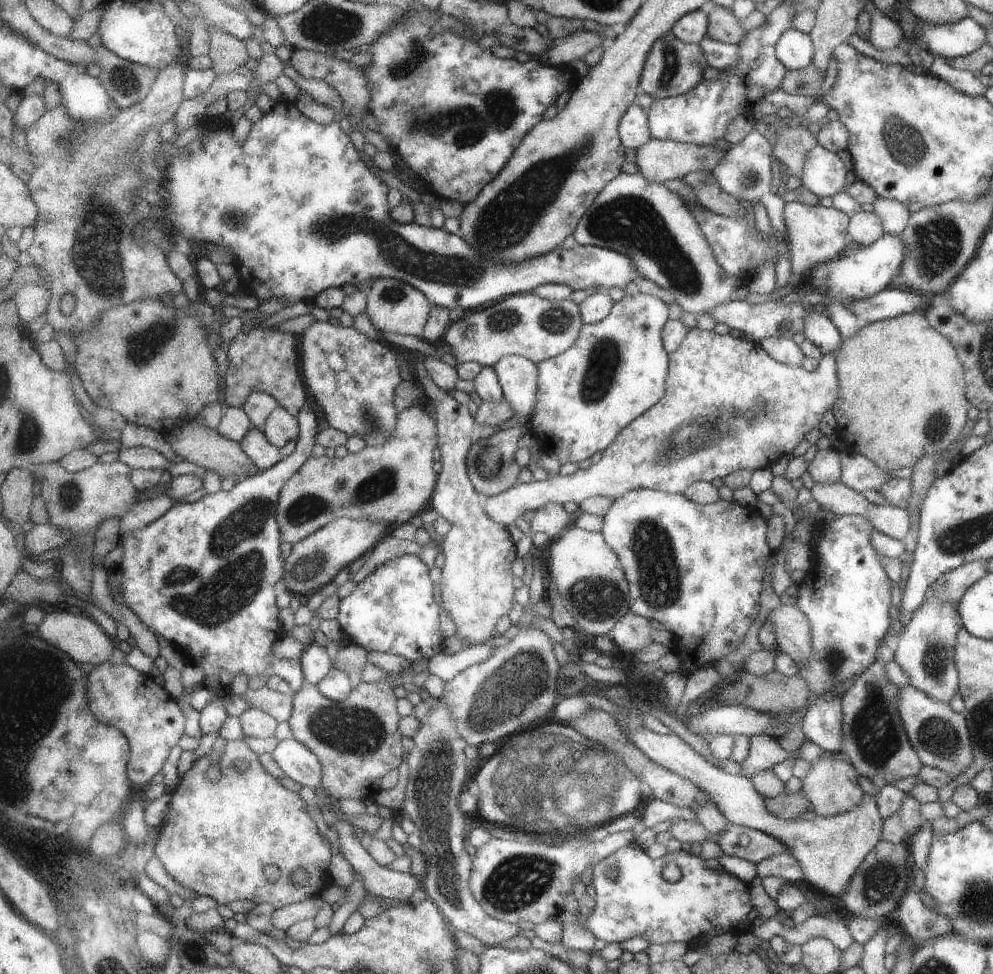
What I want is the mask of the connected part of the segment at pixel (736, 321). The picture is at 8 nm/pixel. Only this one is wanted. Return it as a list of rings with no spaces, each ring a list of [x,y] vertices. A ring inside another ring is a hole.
[[[767,300],[759,304],[749,304],[746,301],[735,301],[714,308],[709,314],[716,322],[738,329],[745,334],[746,338],[759,342],[762,338],[773,335],[791,339],[793,334],[802,331],[807,309],[802,303],[796,302],[781,303],[776,300]]]

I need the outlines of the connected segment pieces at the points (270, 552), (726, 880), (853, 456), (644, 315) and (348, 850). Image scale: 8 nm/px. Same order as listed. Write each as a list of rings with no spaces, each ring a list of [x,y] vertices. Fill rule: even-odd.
[[[305,407],[304,410],[297,415],[297,418],[300,423],[300,435],[298,436],[297,447],[288,457],[281,459],[275,466],[264,471],[259,471],[256,475],[251,475],[241,482],[237,482],[230,491],[219,489],[217,492],[207,493],[194,503],[177,502],[171,507],[169,512],[166,512],[159,520],[153,522],[153,524],[124,535],[119,534],[119,545],[125,550],[125,554],[123,554],[122,561],[120,562],[121,566],[119,566],[119,568],[115,567],[115,577],[118,578],[117,594],[123,598],[126,605],[134,610],[135,614],[137,614],[149,628],[155,630],[160,636],[168,640],[172,646],[179,648],[185,656],[196,664],[199,664],[199,666],[205,670],[205,680],[203,683],[206,688],[211,690],[213,700],[200,711],[199,725],[201,734],[213,734],[213,732],[217,734],[217,732],[220,732],[225,719],[229,716],[224,707],[224,700],[227,698],[225,691],[229,686],[229,682],[233,680],[233,676],[239,674],[239,672],[243,672],[247,677],[255,674],[264,675],[268,679],[273,675],[280,676],[289,681],[293,694],[301,690],[307,683],[304,679],[304,670],[300,659],[283,659],[279,661],[271,658],[271,648],[273,648],[273,644],[277,642],[278,638],[283,636],[281,633],[283,624],[280,621],[280,611],[277,610],[277,604],[275,604],[284,576],[284,559],[281,557],[281,550],[279,550],[282,542],[282,530],[280,529],[280,524],[276,517],[276,504],[280,498],[280,492],[283,490],[284,484],[300,470],[301,465],[305,464],[307,459],[311,456],[311,450],[313,450],[318,443],[317,440],[315,440],[315,436],[320,433],[319,430],[317,430],[317,416],[315,416],[315,412],[309,407]]]
[[[631,844],[614,852],[609,858],[605,858],[601,864],[596,864],[593,868],[594,899],[596,900],[594,909],[590,916],[583,916],[578,912],[579,921],[589,929],[593,936],[602,939],[607,943],[625,942],[629,938],[643,936],[650,942],[661,944],[675,941],[689,943],[704,936],[707,932],[717,929],[721,933],[729,932],[737,934],[739,926],[749,918],[753,910],[751,894],[749,894],[749,882],[744,882],[741,878],[723,870],[711,869],[707,866],[707,859],[704,860],[682,849],[676,852],[661,855],[659,858],[651,858],[645,849]],[[669,862],[676,864],[682,870],[682,877],[676,882],[668,882],[663,878],[663,868]],[[609,866],[616,866],[618,875],[614,880],[605,876],[605,870]]]
[[[839,450],[838,481],[856,493],[863,492],[863,490],[876,491],[885,481],[889,480],[889,476],[885,473],[887,471],[878,469],[872,460],[863,455]]]
[[[644,293],[634,297],[625,294],[603,320],[584,324],[578,339],[565,352],[537,365],[536,406],[528,426],[542,436],[544,450],[554,452],[562,464],[583,462],[609,448],[625,427],[662,399],[671,364],[663,335],[668,322],[669,306],[661,298]]]
[[[336,819],[333,826],[338,834],[339,847],[342,852],[342,858],[346,859],[352,866],[354,871],[362,878],[362,884],[367,893],[370,893],[373,897],[387,897],[390,899],[397,899],[400,904],[405,903],[410,905],[408,901],[409,897],[417,887],[421,887],[422,881],[409,872],[393,871],[383,865],[380,865],[370,854],[368,850],[365,850],[361,843],[356,839],[354,835],[355,826],[345,819]]]

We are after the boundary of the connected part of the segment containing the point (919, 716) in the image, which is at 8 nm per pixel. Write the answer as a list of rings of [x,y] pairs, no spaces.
[[[909,685],[897,689],[896,707],[902,728],[922,766],[941,769],[952,779],[959,779],[972,759],[966,718],[954,712],[949,704],[935,700]]]

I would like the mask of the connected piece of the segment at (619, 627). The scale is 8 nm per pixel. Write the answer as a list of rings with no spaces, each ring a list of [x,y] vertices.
[[[629,611],[609,632],[608,637],[617,644],[620,652],[633,652],[650,643],[651,620]]]

